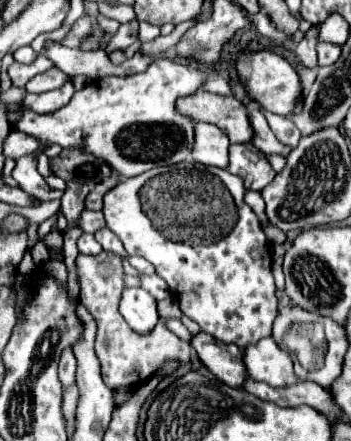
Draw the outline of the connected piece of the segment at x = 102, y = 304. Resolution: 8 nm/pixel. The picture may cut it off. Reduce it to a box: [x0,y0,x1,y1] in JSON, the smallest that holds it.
[76,251,190,389]

